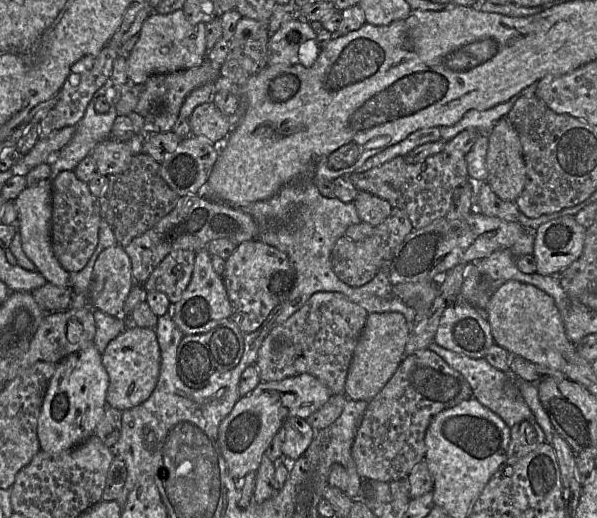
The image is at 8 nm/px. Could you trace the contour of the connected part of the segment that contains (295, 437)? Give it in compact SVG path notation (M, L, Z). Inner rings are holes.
M292 417L287 419L282 426L283 443L281 450L283 460L292 462L300 458L310 446L315 431L306 419Z

